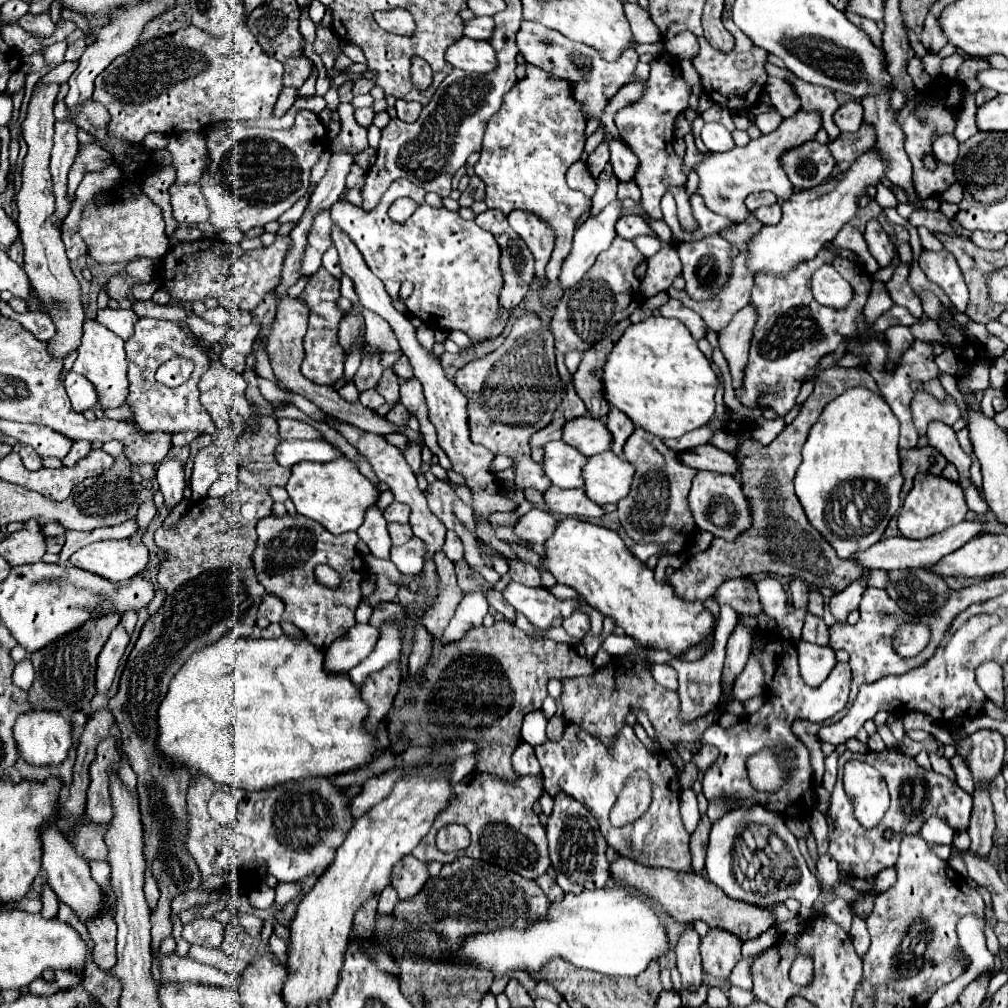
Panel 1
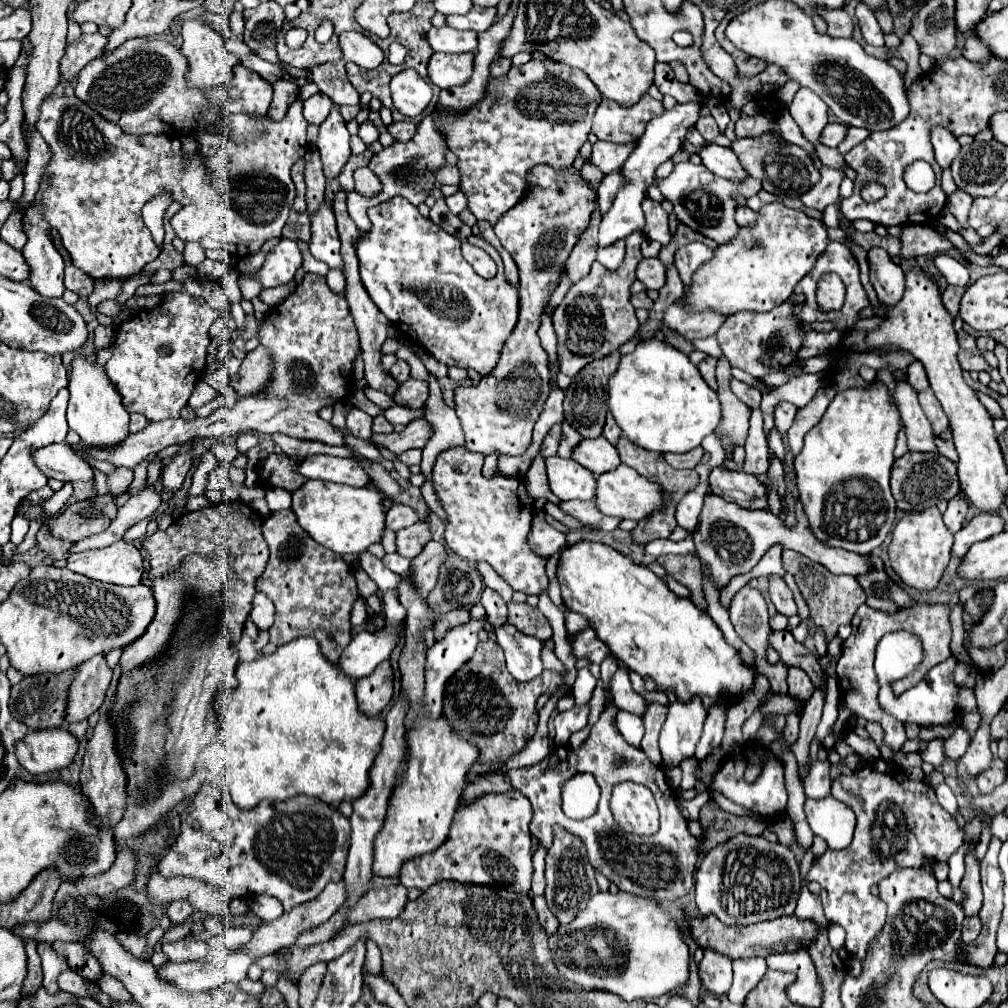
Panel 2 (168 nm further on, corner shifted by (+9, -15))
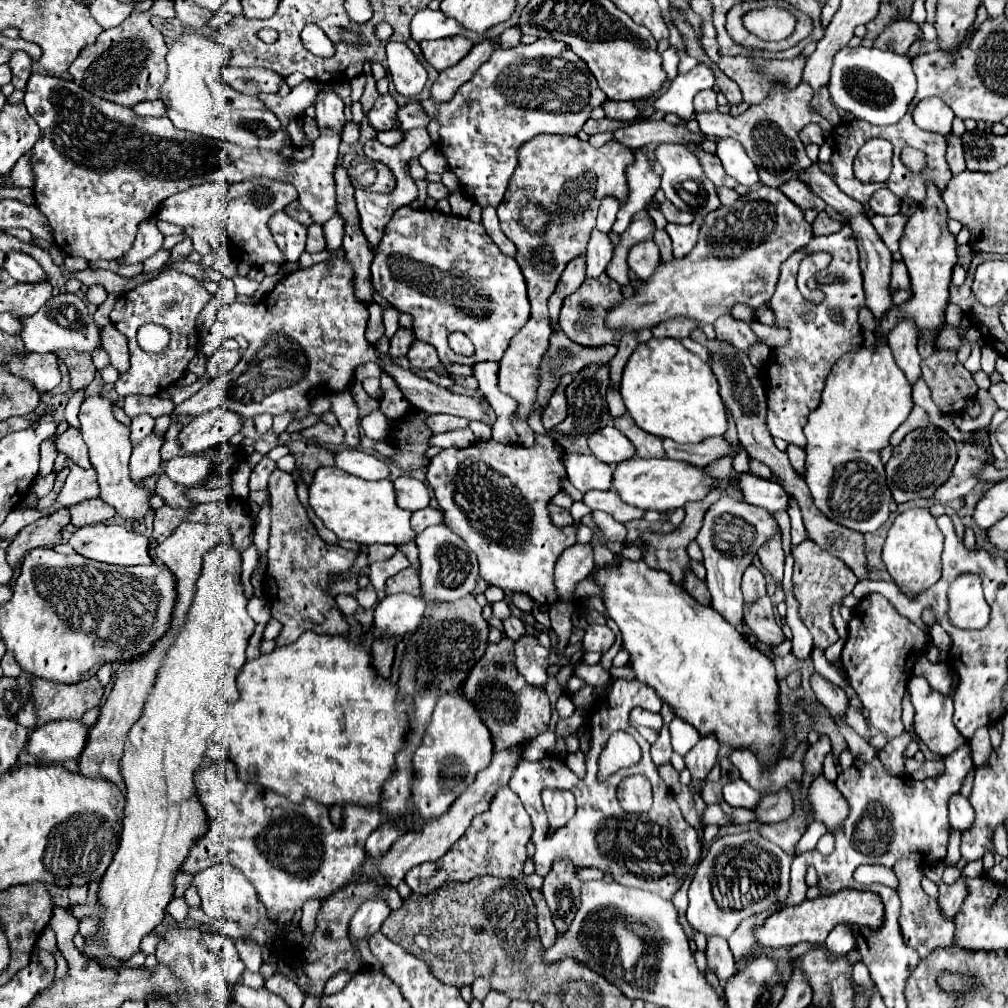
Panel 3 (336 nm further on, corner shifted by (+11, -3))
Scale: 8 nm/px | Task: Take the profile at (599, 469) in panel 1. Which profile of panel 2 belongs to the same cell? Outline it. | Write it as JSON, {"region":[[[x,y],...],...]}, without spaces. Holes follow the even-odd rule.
{"region":[[[620,464],[618,468],[598,476],[598,488],[596,488],[594,502],[596,502],[596,508],[604,516],[640,520],[640,518],[648,516],[650,512],[654,512],[654,510],[658,510],[662,506],[662,494],[660,494],[660,486],[658,484],[646,480],[634,468],[630,468],[626,464]]]}

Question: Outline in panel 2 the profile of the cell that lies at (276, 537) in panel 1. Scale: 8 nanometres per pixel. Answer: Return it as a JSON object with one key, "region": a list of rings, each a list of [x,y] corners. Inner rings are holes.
{"region":[[[292,510],[270,514],[262,524],[262,536],[268,542],[270,560],[256,582],[256,590],[264,592],[276,606],[276,622],[268,630],[270,642],[282,646],[300,636],[312,636],[318,640],[326,660],[336,662],[352,640],[350,610],[360,596],[354,572],[350,566],[346,568],[342,556],[314,542],[296,524]]]}

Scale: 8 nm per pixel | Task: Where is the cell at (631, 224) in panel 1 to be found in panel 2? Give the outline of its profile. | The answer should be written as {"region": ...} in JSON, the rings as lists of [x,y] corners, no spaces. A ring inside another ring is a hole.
{"region":[[[616,240],[610,248],[604,248],[602,254],[598,254],[598,262],[602,262],[608,270],[616,270],[620,266],[620,262],[624,260],[624,252],[626,252],[626,244],[624,240]]]}

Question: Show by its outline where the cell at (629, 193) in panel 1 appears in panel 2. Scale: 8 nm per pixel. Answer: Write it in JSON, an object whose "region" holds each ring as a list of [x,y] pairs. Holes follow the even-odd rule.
{"region":[[[632,232],[626,238],[626,258],[624,262],[614,270],[608,272],[608,268],[602,268],[602,264],[594,262],[590,268],[590,274],[584,276],[582,280],[578,280],[566,294],[566,298],[562,300],[562,304],[554,310],[552,314],[552,324],[554,330],[558,334],[558,356],[560,356],[560,372],[566,376],[576,376],[580,368],[584,368],[586,364],[590,364],[596,358],[604,358],[608,356],[612,350],[616,350],[618,346],[622,346],[624,342],[628,342],[640,328],[638,320],[636,320],[636,312],[634,306],[630,304],[630,286],[636,280],[636,266],[642,260],[640,254],[640,244],[644,242],[642,232]]]}

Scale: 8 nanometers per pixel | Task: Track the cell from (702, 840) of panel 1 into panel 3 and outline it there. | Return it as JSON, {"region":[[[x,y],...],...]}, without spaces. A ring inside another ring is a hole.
{"region":[[[706,782],[702,798],[704,798],[706,804],[720,804],[720,800],[722,800],[722,784],[720,782]]]}

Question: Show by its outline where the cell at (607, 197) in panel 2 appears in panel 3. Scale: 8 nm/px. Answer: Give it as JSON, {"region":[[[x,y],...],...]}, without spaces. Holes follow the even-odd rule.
{"region":[[[610,196],[602,200],[600,210],[598,210],[598,226],[596,226],[600,232],[604,232],[604,234],[612,232],[612,224],[616,220],[618,208],[620,208],[620,204],[616,200],[612,200]]]}

